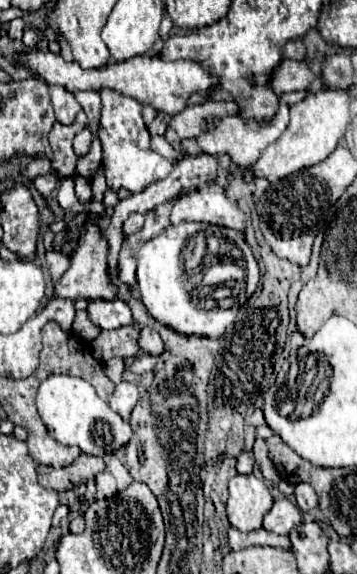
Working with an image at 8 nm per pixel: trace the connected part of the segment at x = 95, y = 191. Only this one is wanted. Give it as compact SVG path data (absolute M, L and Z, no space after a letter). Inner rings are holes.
M102 164L99 165L98 172L91 182L91 189L93 200L97 202L102 202L104 193L107 190L104 176L104 167Z

